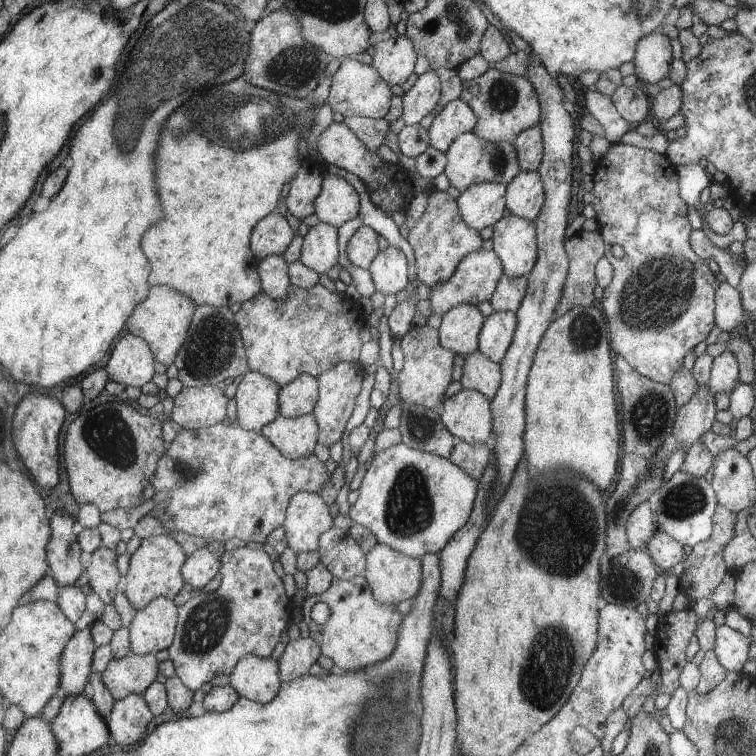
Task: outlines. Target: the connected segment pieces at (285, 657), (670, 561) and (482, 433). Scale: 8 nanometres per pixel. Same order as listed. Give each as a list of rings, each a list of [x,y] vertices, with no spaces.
[[[299,638],[288,642],[286,650],[278,658],[282,681],[291,682],[309,675],[310,668],[321,658],[321,649],[312,638]]]
[[[659,530],[648,540],[644,549],[649,552],[660,570],[666,573],[686,558],[684,548],[674,538]]]
[[[462,389],[444,402],[442,422],[460,441],[486,443],[494,428],[490,406],[486,395],[471,389]]]

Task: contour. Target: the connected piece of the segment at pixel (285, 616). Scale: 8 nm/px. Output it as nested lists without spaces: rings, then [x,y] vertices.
[[[238,545],[231,551],[225,551],[222,559],[220,586],[214,592],[198,593],[180,606],[179,630],[176,630],[174,644],[167,649],[169,660],[175,667],[175,676],[182,679],[191,690],[199,690],[202,684],[210,682],[218,674],[229,676],[244,657],[255,655],[268,658],[274,646],[278,644],[278,640],[282,638],[282,632],[286,630],[290,620],[290,600],[266,552]]]

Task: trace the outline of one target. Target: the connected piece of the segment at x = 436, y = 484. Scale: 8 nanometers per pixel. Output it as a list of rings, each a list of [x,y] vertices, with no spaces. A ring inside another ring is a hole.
[[[401,443],[376,454],[369,465],[358,489],[358,500],[350,508],[349,516],[355,523],[369,528],[378,543],[421,560],[426,554],[439,554],[471,519],[481,482],[471,478],[450,458],[412,449]]]

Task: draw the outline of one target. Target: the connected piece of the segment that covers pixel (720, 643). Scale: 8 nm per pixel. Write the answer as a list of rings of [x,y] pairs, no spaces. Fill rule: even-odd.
[[[727,625],[716,628],[715,648],[720,664],[727,671],[742,672],[742,666],[748,660],[750,640]]]

